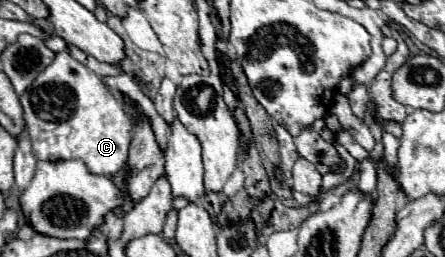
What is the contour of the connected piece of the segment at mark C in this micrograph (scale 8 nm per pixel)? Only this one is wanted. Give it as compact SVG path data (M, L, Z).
M57 52L55 60L33 80L19 98L25 130L37 160L81 158L93 174L113 176L127 162L131 118L101 78L77 62L69 52Z

